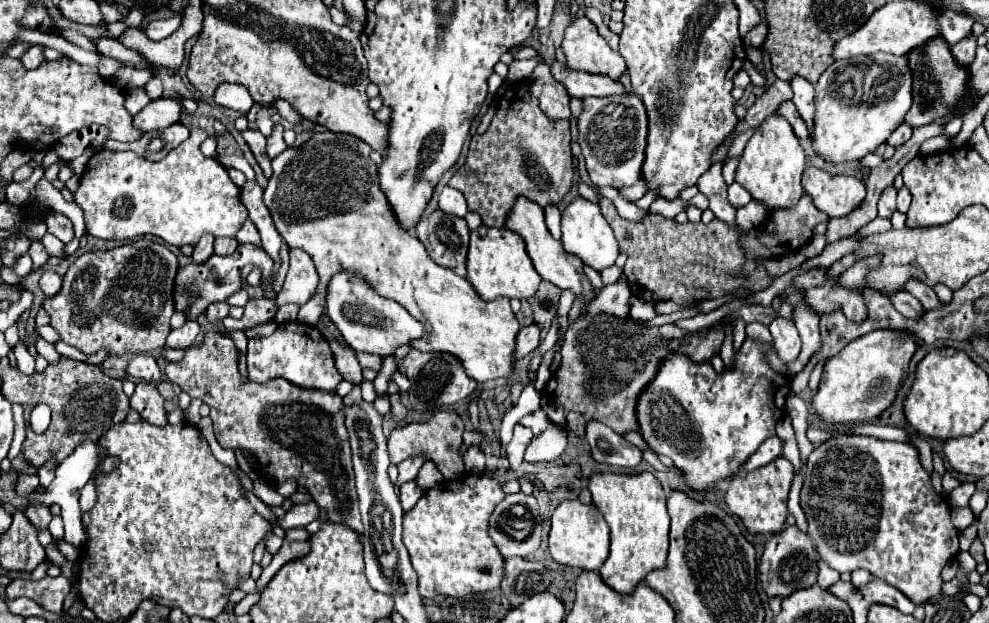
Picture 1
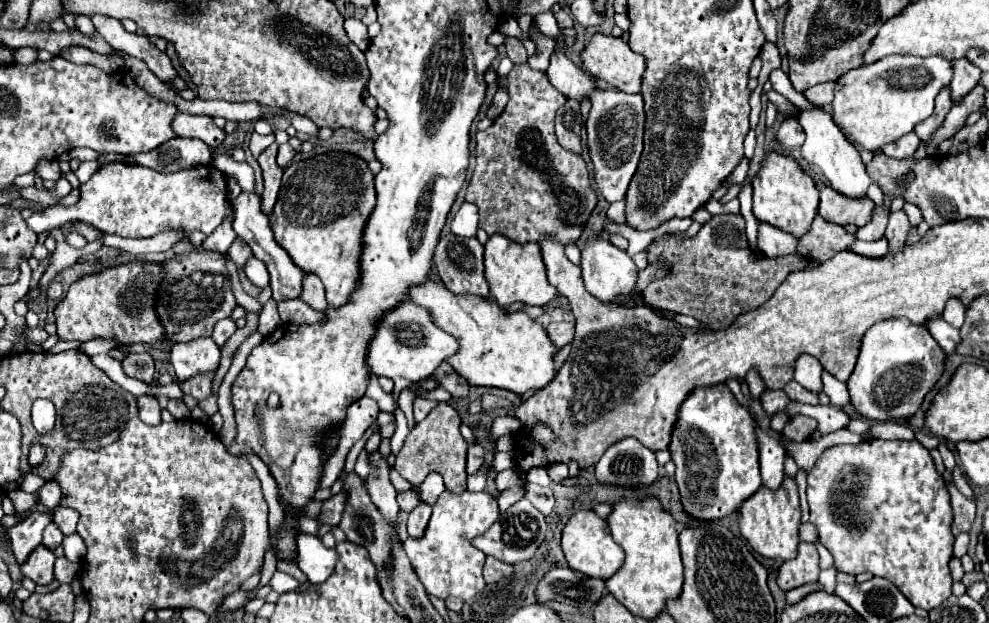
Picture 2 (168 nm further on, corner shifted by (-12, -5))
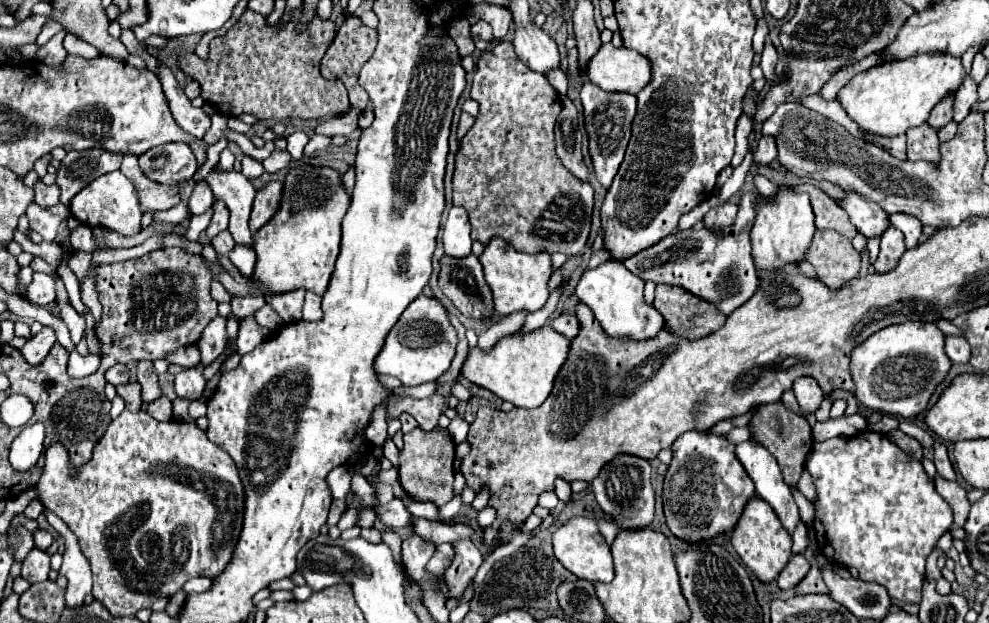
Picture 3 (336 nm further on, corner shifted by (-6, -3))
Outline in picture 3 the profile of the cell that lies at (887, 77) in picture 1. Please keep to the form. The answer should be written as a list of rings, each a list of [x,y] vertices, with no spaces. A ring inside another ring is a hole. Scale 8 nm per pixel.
[[[928,52],[906,60],[892,60],[856,74],[840,92],[838,102],[860,130],[878,136],[898,136],[928,120],[930,110],[942,96],[958,90],[964,78],[960,58],[946,52]]]

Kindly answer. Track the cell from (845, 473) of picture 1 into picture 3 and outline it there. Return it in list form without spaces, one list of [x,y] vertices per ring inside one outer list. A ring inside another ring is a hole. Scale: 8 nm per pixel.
[[[866,430],[846,442],[840,438],[816,442],[808,454],[806,468],[816,486],[814,532],[822,554],[834,564],[856,568],[866,582],[886,586],[892,598],[906,604],[920,604],[926,580],[926,558],[936,548],[940,536],[952,526],[952,508],[936,492],[924,466],[906,456],[888,436]]]

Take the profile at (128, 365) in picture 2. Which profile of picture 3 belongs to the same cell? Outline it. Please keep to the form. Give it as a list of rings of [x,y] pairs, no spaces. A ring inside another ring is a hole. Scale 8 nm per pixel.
[[[116,364],[106,372],[106,382],[120,386],[120,384],[128,384],[130,382],[130,372],[126,368],[126,364]]]

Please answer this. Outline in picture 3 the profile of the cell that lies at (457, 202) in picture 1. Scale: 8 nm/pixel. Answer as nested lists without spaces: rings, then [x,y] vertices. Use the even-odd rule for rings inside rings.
[[[452,206],[448,212],[448,220],[444,224],[444,250],[448,256],[466,256],[470,254],[472,238],[470,238],[470,222],[466,208]]]

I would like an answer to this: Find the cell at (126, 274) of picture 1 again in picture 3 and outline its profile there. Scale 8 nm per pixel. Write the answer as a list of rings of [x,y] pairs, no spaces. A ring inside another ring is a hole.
[[[44,326],[36,336],[32,336],[26,346],[20,350],[24,354],[24,358],[30,362],[30,364],[40,364],[46,354],[50,352],[50,348],[56,344],[56,332],[54,328],[48,328]]]

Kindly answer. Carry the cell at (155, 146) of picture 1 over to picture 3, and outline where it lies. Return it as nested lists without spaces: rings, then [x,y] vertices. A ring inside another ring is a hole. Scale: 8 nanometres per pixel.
[[[168,142],[140,156],[142,172],[160,184],[180,184],[190,180],[198,168],[196,156],[186,142]]]

